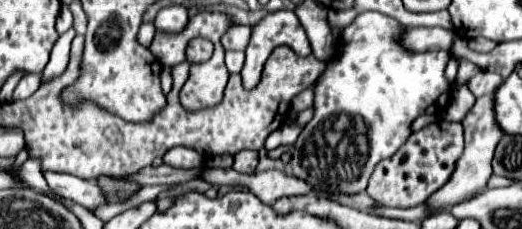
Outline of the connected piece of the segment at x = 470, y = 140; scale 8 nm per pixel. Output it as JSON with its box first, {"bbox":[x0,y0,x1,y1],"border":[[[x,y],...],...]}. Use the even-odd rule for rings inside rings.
{"bbox":[424,95,504,213],"border":[[[484,95],[484,97],[476,99],[474,107],[468,111],[468,115],[464,117],[462,125],[464,125],[464,135],[466,135],[466,153],[462,153],[462,157],[456,161],[456,169],[454,169],[452,177],[446,181],[446,185],[440,187],[432,197],[428,197],[428,199],[430,199],[428,203],[424,203],[432,213],[446,211],[446,209],[450,209],[452,205],[464,201],[466,197],[476,195],[480,189],[486,187],[486,181],[488,181],[490,175],[492,175],[490,161],[492,161],[494,149],[496,149],[500,137],[504,135],[502,129],[500,129],[498,123],[496,123],[496,119],[494,119],[492,95]]]}

